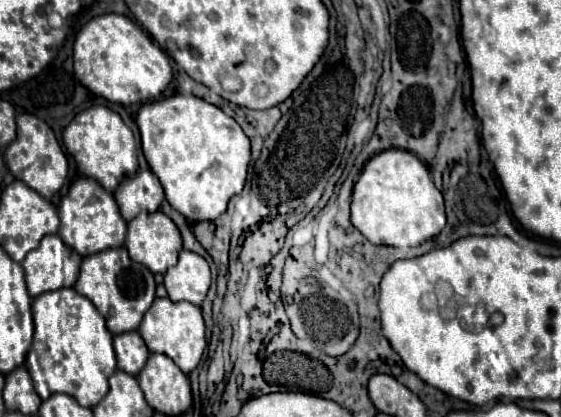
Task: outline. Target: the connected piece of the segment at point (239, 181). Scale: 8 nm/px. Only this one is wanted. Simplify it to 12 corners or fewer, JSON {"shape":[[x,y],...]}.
{"shape":[[193,95],[143,105],[149,169],[189,223],[241,193],[251,145]]}

